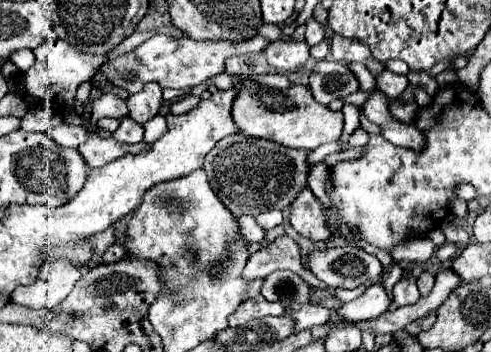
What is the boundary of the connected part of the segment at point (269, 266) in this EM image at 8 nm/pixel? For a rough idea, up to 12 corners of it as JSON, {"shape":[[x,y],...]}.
{"shape":[[289,235],[251,255],[243,277],[263,279],[277,269],[297,271],[327,291],[303,269],[301,249]]}

